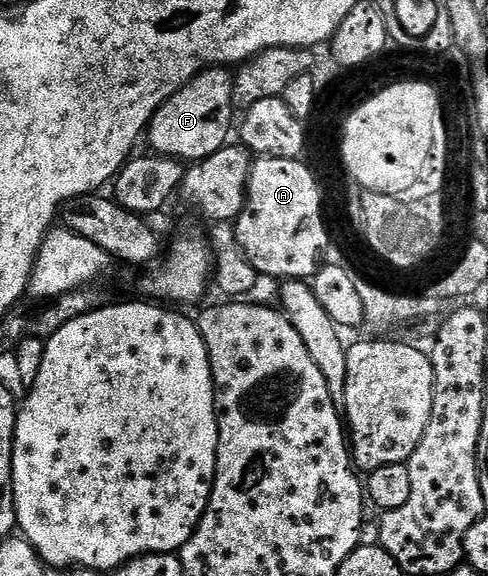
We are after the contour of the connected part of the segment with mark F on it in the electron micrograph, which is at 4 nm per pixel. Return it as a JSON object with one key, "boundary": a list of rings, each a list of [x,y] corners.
{"boundary":[[[210,67],[196,73],[181,87],[174,97],[170,97],[153,120],[149,122],[147,141],[154,154],[162,157],[175,157],[182,163],[200,163],[205,158],[215,155],[230,140],[229,128],[234,128],[232,121],[234,74],[225,67]]]}

